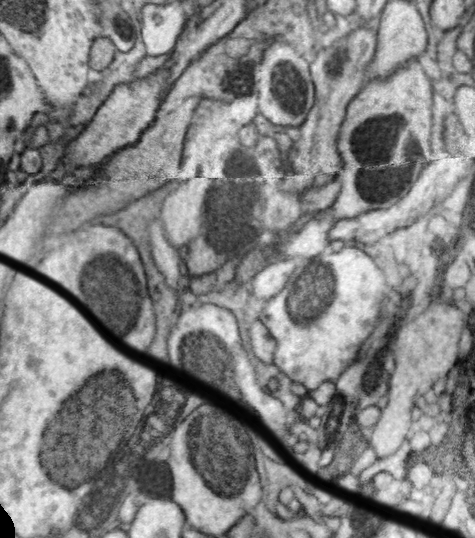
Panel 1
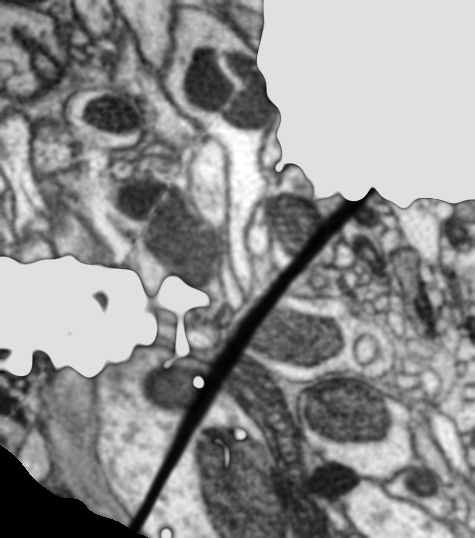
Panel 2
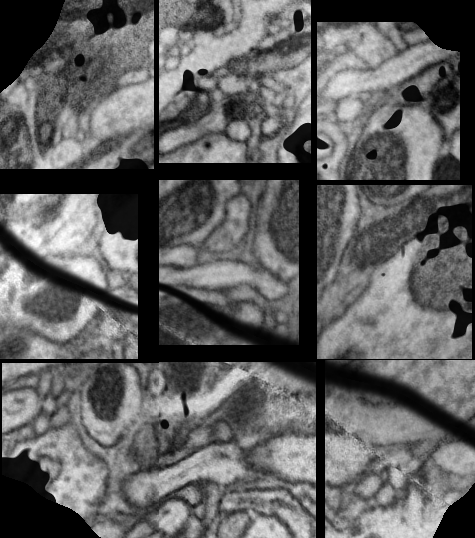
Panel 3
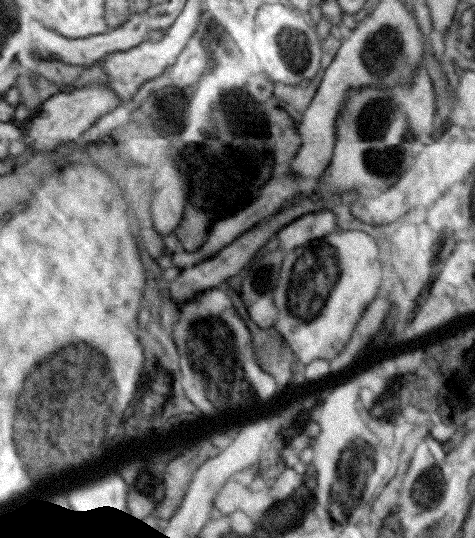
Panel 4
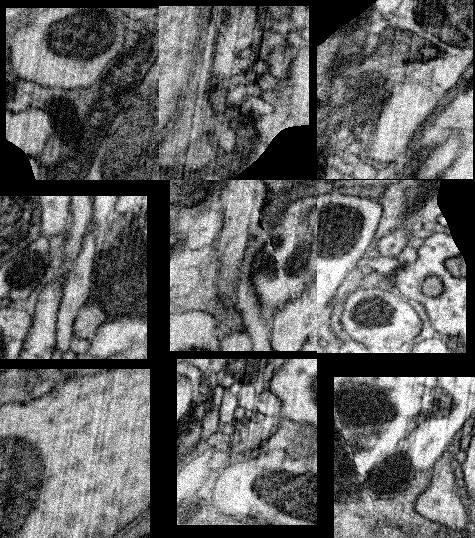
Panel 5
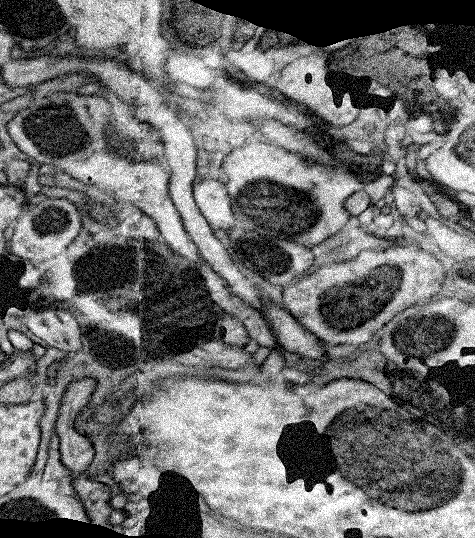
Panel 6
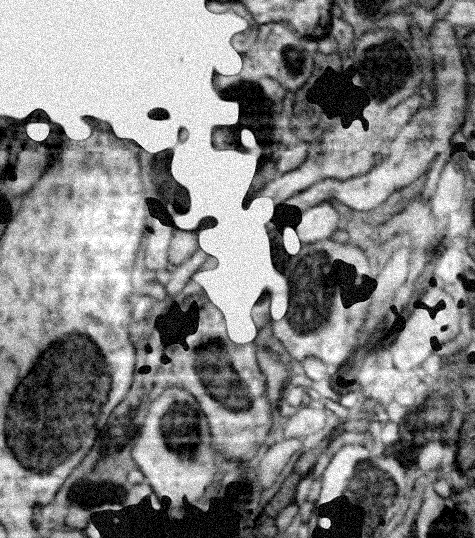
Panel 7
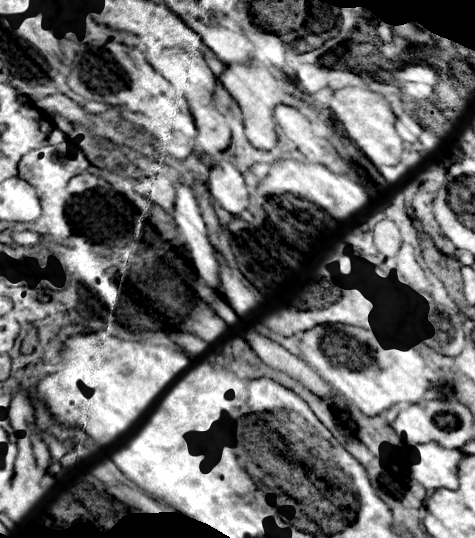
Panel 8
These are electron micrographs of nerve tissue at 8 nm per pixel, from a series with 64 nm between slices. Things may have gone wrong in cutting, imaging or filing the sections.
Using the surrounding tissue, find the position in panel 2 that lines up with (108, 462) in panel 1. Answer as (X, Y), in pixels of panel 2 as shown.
(282, 499)

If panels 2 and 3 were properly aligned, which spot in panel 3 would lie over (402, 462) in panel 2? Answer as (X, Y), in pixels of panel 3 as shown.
(428, 112)

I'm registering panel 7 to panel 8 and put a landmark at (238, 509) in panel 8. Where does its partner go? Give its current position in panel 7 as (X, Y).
(4, 357)

